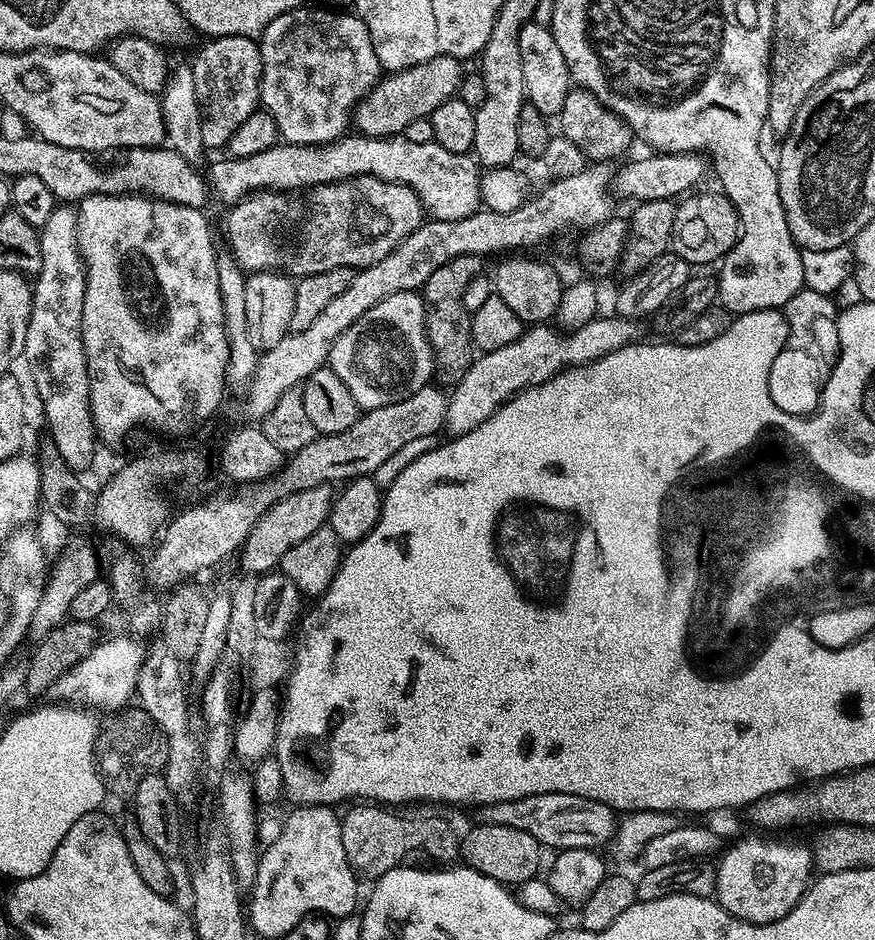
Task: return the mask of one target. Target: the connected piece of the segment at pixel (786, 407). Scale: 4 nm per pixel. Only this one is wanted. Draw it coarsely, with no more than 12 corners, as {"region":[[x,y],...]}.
{"region":[[844,336],[822,363],[789,338],[764,376],[784,420],[820,420],[844,360]]}

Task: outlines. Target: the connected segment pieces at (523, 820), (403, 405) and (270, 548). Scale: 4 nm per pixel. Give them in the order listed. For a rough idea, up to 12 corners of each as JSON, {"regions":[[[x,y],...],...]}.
{"regions":[[[566,792],[483,805],[551,850],[615,837],[615,809]],[[429,386],[367,409],[356,438],[368,462],[444,427],[449,393]],[[333,489],[273,504],[238,549],[245,577],[273,571],[327,525]]]}

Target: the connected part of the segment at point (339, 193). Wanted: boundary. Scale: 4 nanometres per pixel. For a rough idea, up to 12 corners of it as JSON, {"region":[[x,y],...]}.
{"region":[[373,176],[311,189],[297,277],[382,262],[426,220]]}

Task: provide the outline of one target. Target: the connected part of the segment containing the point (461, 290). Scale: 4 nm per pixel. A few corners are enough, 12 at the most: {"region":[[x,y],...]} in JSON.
{"region":[[481,257],[438,266],[422,289],[439,383],[455,386],[474,359],[463,306]]}

